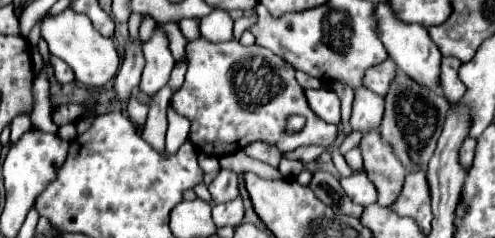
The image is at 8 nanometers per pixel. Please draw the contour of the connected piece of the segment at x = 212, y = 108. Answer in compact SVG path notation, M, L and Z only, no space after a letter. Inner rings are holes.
M198 38L198 40L192 40L186 44L186 58L188 58L186 80L184 80L182 88L172 96L172 106L178 114L186 116L192 122L190 140L200 152L220 158L220 156L244 150L248 144L252 144L256 140L262 140L262 142L278 146L278 150L282 154L286 154L298 146L306 146L306 144L330 146L340 136L338 126L324 122L310 110L304 88L294 78L296 70L292 66L288 66L282 58L278 58L274 52L262 50L262 46L256 46L256 44L242 46L236 40L214 44L214 42L208 42L206 38ZM292 114L306 118L306 124L300 132L286 130L288 116L292 116Z

